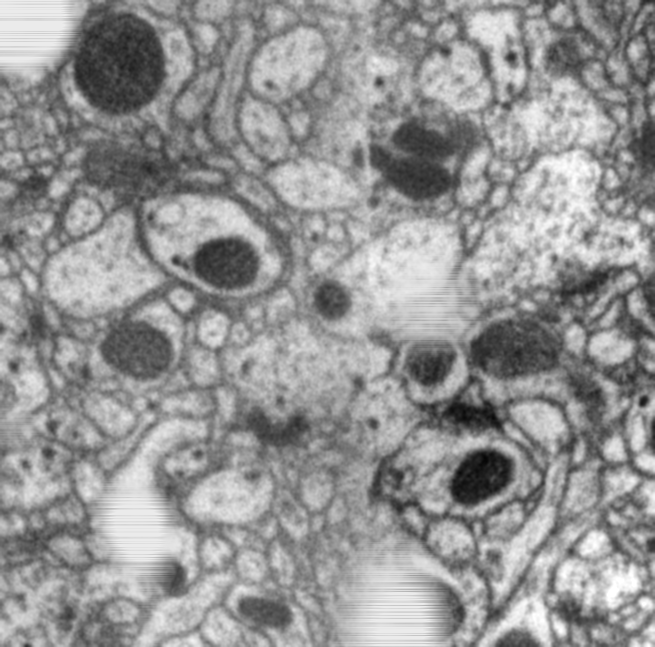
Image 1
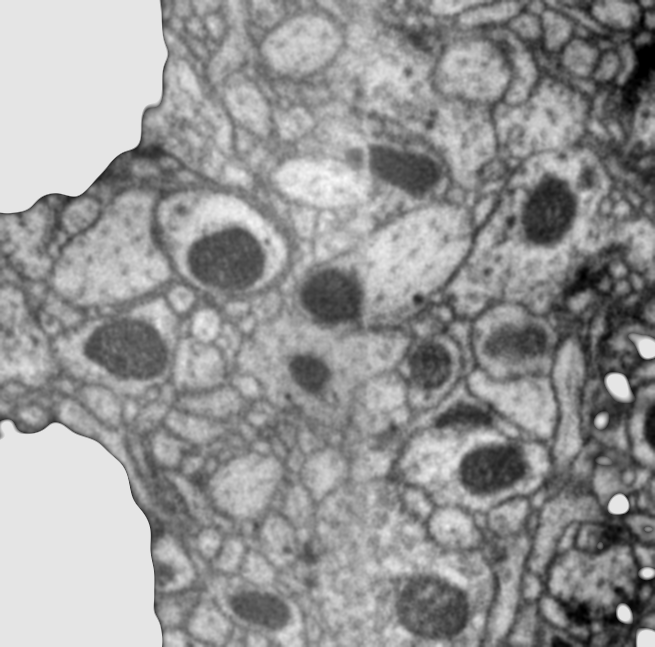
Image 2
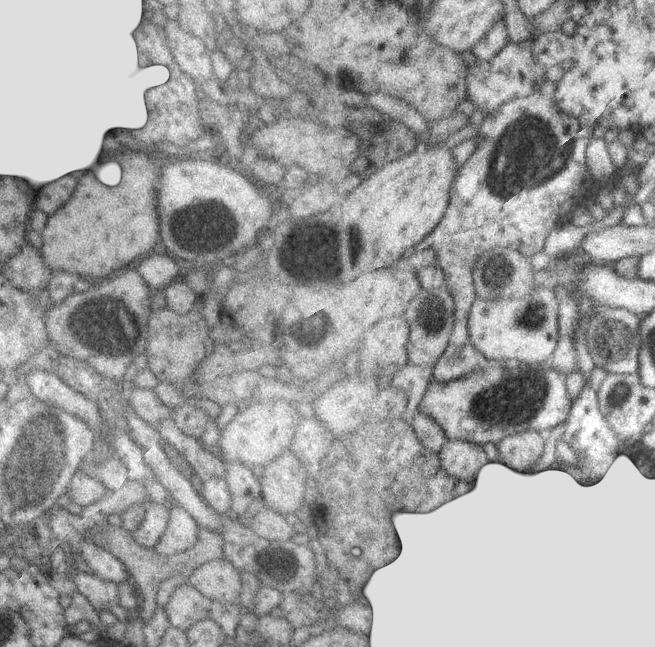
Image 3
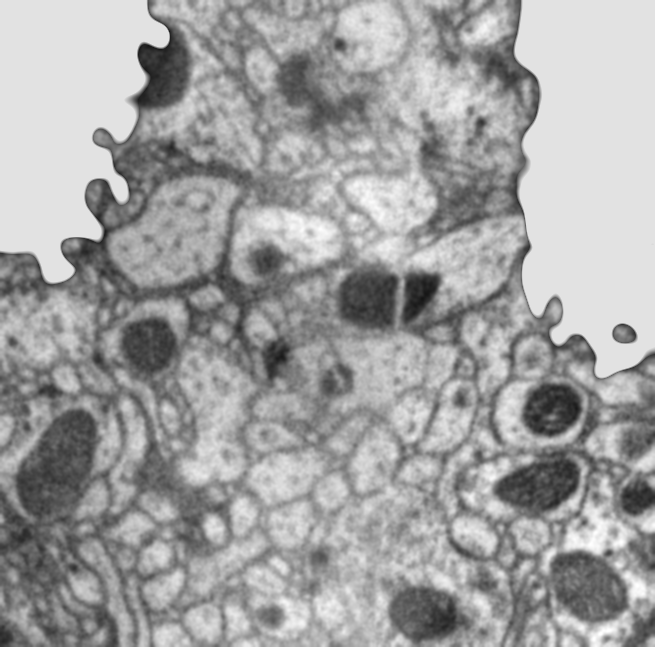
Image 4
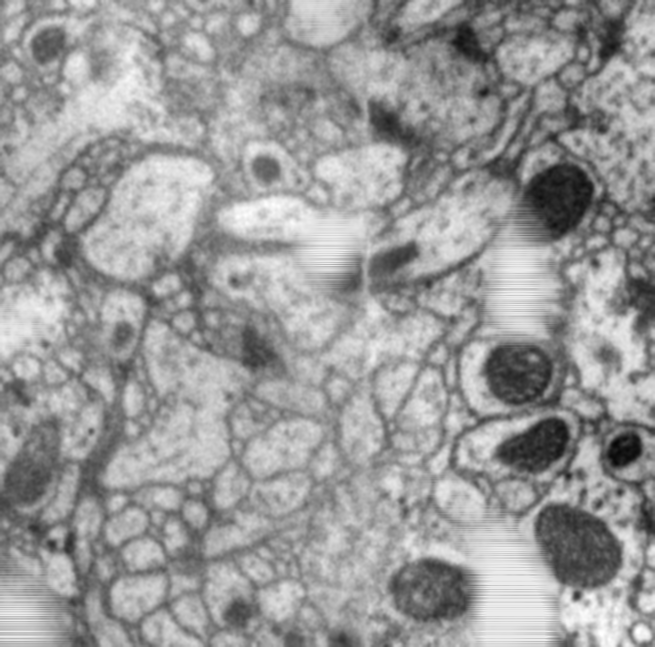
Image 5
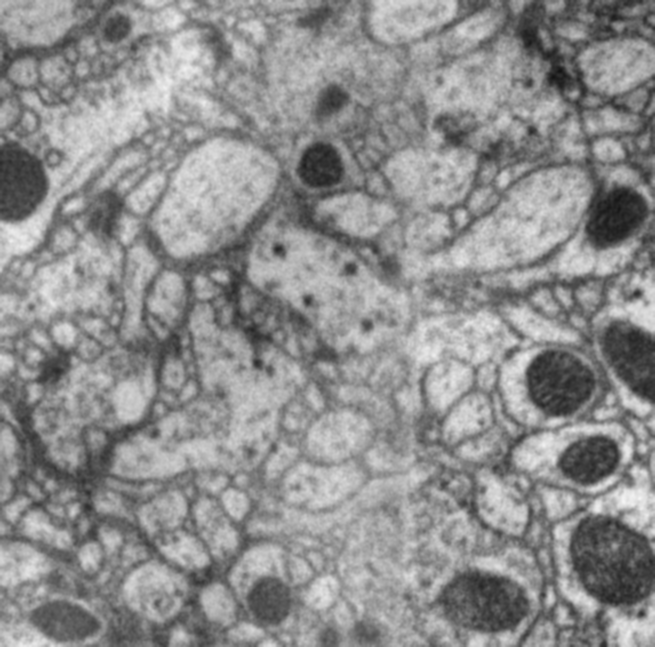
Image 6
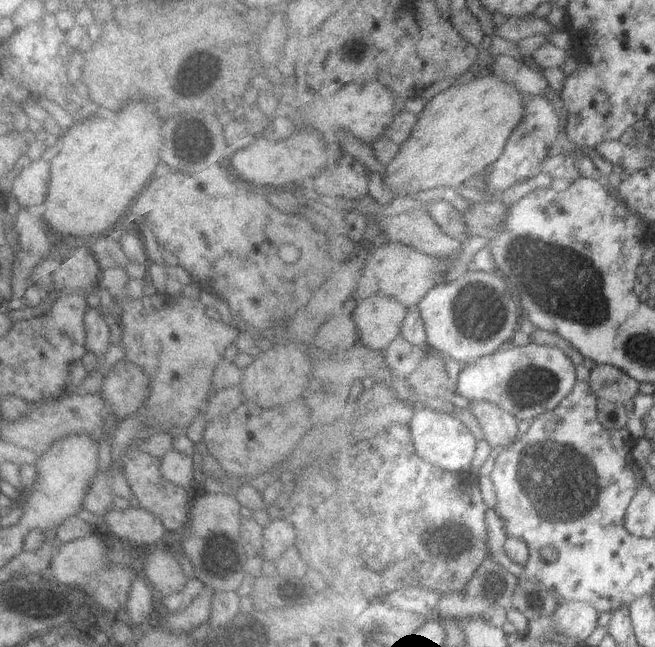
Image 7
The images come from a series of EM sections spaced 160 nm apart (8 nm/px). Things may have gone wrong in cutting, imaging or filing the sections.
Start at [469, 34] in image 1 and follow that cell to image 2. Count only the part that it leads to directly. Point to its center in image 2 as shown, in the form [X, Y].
[528, 75]

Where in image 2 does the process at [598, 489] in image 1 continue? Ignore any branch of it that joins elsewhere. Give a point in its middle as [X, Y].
[576, 503]

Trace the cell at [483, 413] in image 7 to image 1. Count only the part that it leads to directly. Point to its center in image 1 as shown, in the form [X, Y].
[504, 523]

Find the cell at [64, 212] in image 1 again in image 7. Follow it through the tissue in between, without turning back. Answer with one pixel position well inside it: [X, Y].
[29, 189]

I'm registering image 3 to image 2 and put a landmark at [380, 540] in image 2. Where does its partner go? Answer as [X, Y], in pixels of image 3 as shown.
[391, 489]

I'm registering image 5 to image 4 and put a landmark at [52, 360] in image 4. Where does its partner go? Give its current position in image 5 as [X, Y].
[24, 366]

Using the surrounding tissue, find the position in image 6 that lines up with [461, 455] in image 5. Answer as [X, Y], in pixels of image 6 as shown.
[503, 466]

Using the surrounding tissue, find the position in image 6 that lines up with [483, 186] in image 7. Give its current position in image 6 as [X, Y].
[572, 253]

